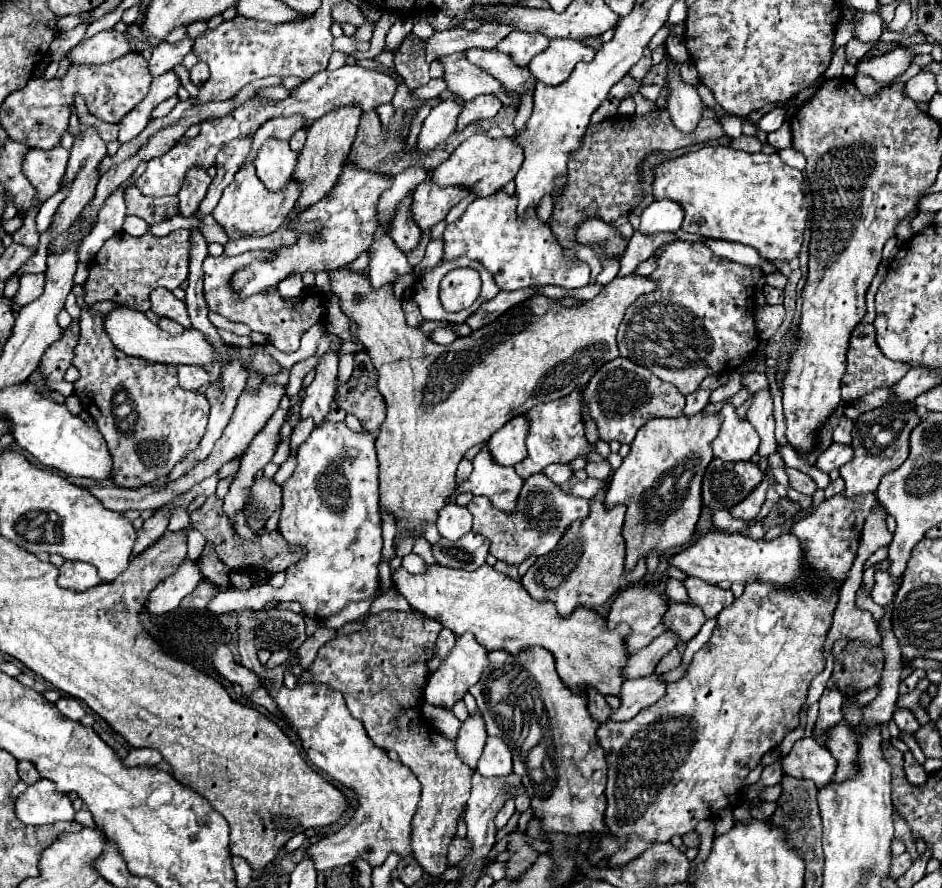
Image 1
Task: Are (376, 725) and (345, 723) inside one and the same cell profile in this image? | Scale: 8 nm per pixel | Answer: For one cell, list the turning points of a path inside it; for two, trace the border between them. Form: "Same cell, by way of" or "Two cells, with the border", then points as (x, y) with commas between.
Two cells, with the border (299, 683), (329, 684), (334, 690), (342, 692), (350, 714), (361, 721), (372, 742), (378, 748), (388, 753)

